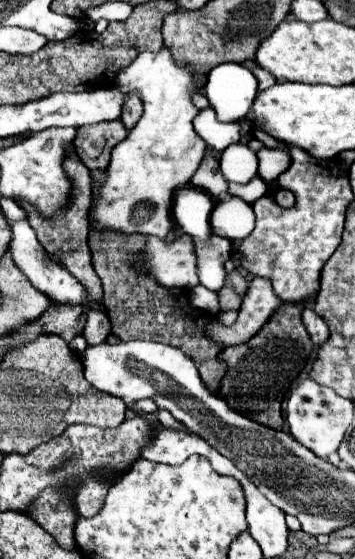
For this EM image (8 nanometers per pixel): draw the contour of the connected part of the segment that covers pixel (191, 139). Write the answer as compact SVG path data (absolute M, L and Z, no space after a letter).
M168 49L158 53L140 53L132 65L120 71L118 89L136 89L144 103L144 115L138 125L128 133L128 137L118 143L112 151L112 159L108 165L108 175L104 179L104 187L100 189L100 197L92 201L90 219L96 219L100 227L112 227L116 235L154 235L158 239L166 239L166 235L174 229L172 203L174 191L188 185L196 169L200 167L202 157L206 155L206 143L198 137L192 127L192 119L198 115L198 109L192 105L192 91L204 87L204 79L196 77L196 73L186 67L178 67Z

